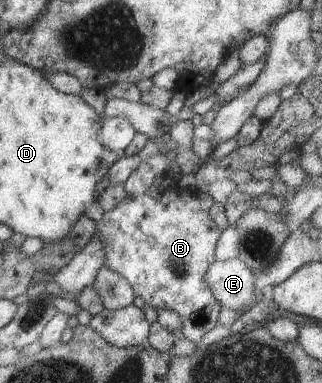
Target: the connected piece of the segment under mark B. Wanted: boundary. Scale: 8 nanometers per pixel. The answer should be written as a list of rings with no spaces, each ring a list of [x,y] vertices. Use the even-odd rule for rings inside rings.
[[[190,179],[176,181],[176,188],[168,194],[150,196],[144,193],[129,196],[128,199],[118,202],[110,212],[105,212],[95,224],[96,232],[93,236],[100,238],[104,244],[105,264],[108,268],[126,278],[135,295],[150,306],[155,309],[168,308],[178,314],[183,324],[182,334],[188,340],[198,343],[206,332],[216,326],[222,305],[206,284],[206,272],[217,261],[216,246],[222,230],[216,226],[206,210],[198,208]]]

